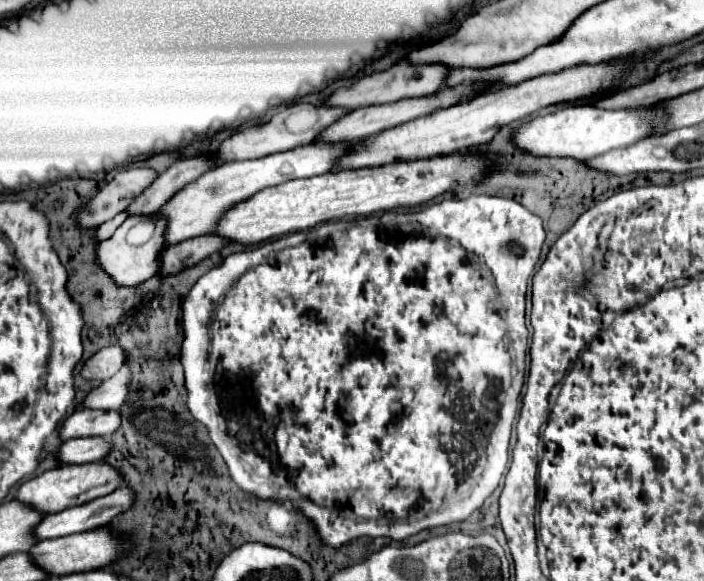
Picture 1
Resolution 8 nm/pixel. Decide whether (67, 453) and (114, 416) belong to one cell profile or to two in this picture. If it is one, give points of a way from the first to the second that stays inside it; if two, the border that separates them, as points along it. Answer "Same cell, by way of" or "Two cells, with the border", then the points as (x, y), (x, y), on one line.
Two cells, with the border (61, 442), (69, 441), (70, 439), (86, 437), (107, 438)

